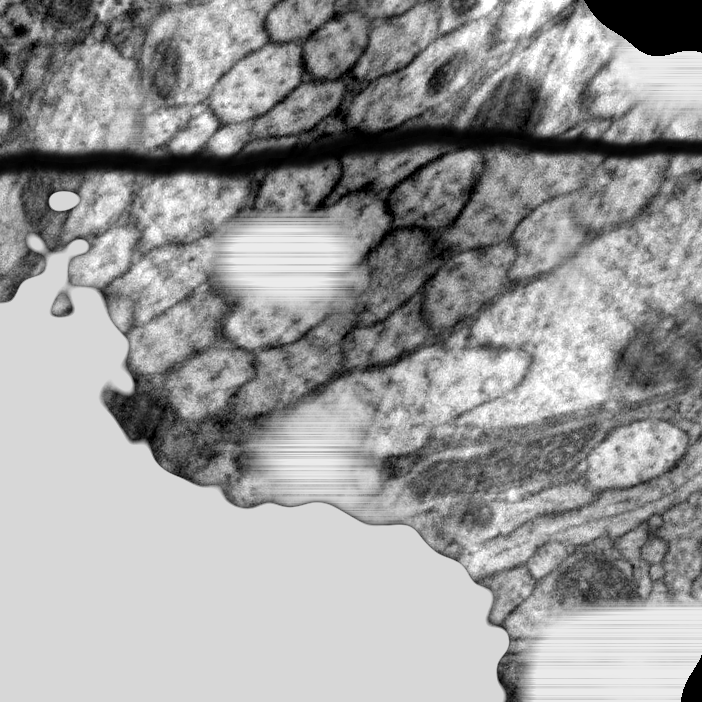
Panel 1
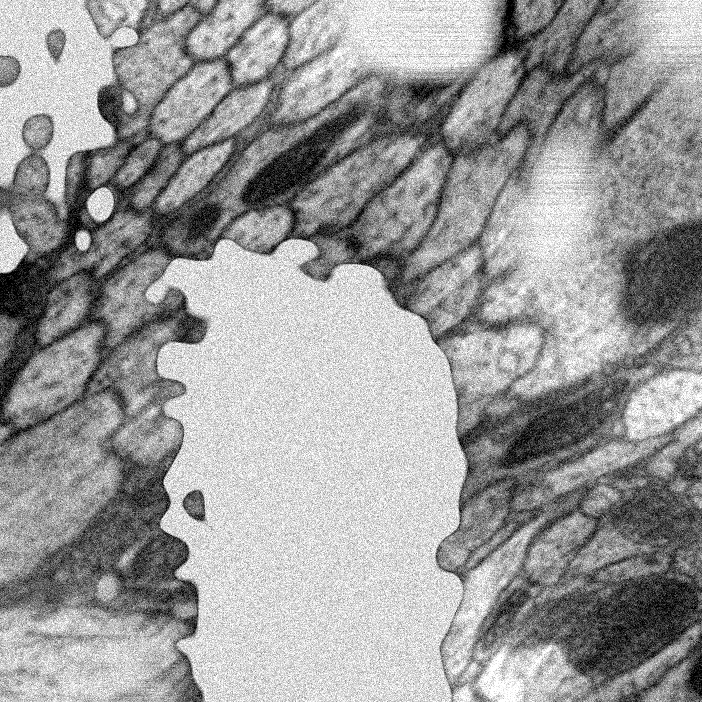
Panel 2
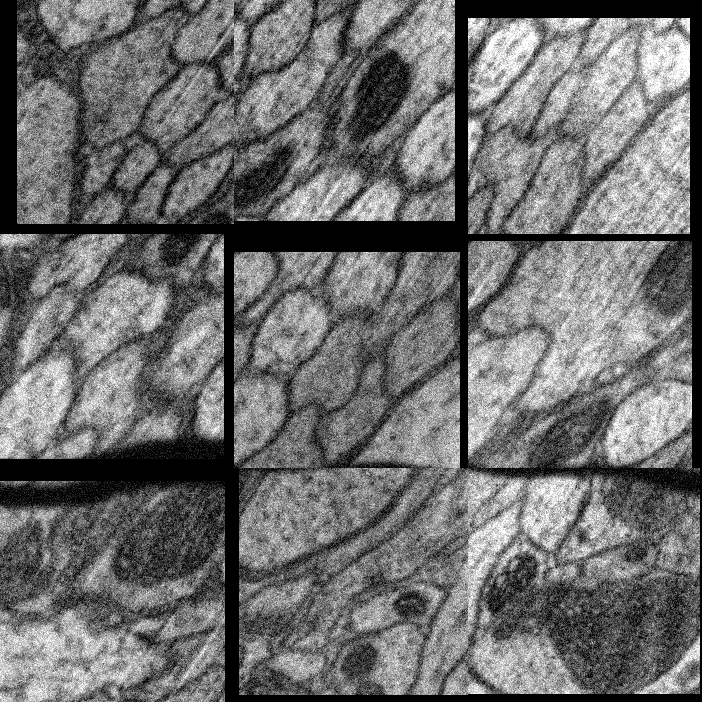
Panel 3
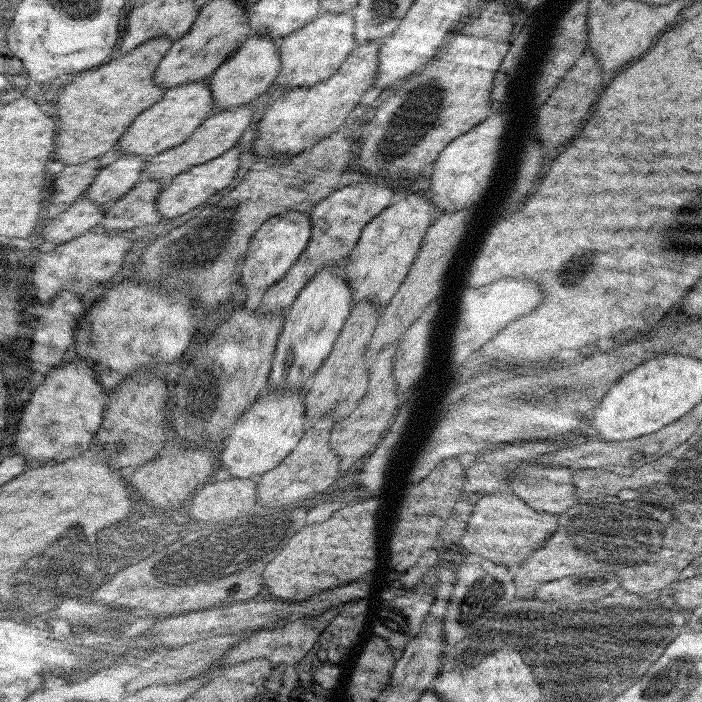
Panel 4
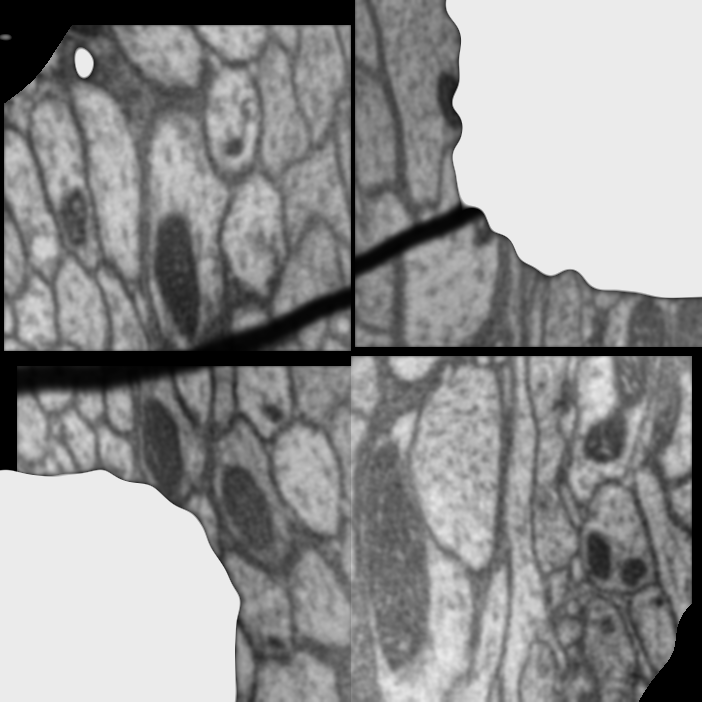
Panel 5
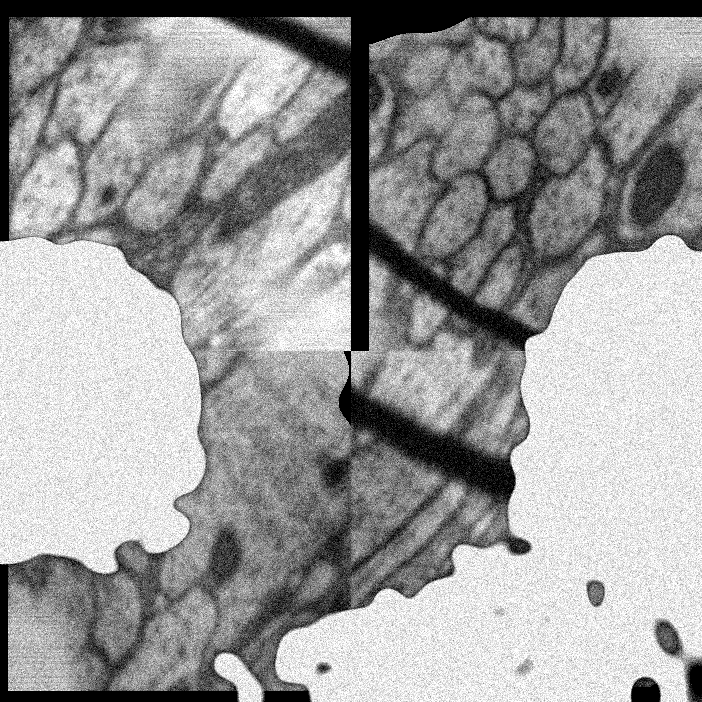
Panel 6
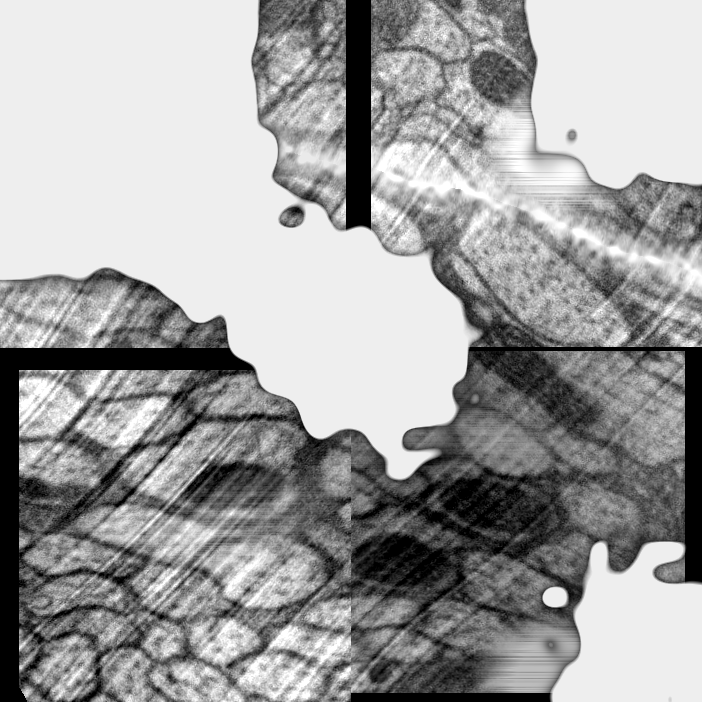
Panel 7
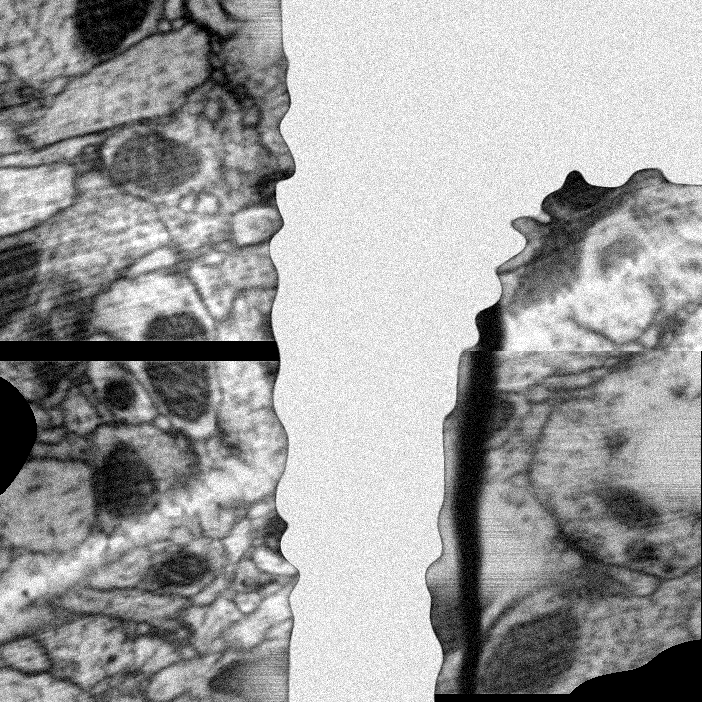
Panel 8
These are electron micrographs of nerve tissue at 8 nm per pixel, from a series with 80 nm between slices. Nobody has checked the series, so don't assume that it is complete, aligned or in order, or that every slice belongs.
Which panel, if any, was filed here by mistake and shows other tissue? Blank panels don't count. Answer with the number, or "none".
8

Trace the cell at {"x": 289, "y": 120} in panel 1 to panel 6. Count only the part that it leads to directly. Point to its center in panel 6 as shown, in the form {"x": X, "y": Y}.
{"x": 468, "y": 267}

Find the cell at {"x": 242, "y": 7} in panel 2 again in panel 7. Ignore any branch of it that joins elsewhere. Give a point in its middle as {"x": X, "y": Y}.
{"x": 195, "y": 683}

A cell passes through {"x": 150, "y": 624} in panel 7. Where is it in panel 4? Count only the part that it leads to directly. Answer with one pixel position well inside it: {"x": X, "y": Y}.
{"x": 284, "y": 9}

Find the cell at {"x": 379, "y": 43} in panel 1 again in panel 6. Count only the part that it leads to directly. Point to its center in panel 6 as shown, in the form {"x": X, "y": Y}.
{"x": 558, "y": 141}

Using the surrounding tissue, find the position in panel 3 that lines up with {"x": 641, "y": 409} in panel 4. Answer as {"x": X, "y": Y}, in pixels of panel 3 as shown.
{"x": 636, "y": 434}

